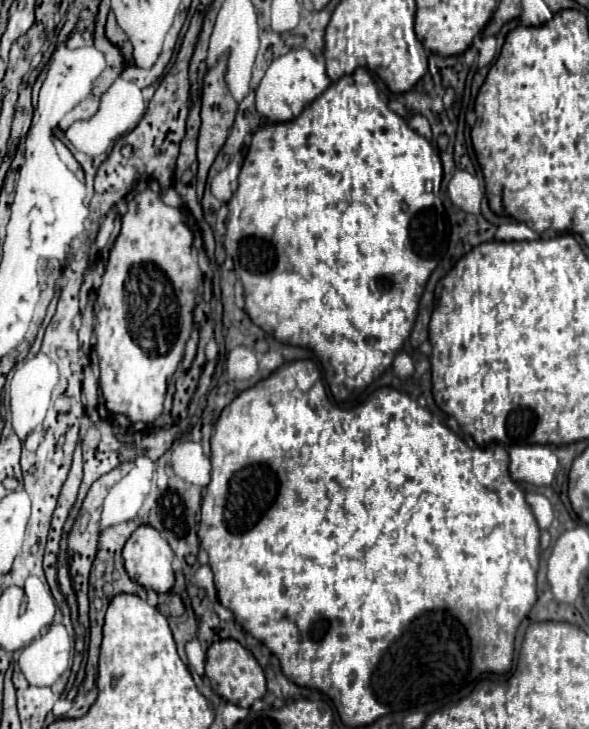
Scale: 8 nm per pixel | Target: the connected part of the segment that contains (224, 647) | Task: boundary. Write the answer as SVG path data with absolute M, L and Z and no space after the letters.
M223 639L213 643L207 649L207 663L205 663L205 675L211 681L211 687L225 697L229 703L249 709L255 699L261 699L265 695L265 675L259 663L255 661L253 653L247 651L241 643L235 639Z

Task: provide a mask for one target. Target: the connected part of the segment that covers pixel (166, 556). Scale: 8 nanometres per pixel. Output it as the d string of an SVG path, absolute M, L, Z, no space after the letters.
M151 525L137 527L125 543L123 557L131 581L137 581L145 589L153 589L155 593L171 591L175 583L175 571L171 565L175 553L157 529Z

